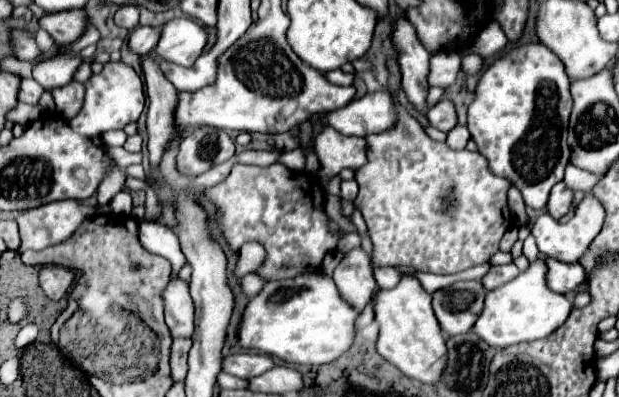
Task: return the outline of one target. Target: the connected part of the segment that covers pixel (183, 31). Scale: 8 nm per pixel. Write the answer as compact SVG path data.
M173 19L161 27L155 55L163 61L193 67L207 43L207 33L193 19Z

